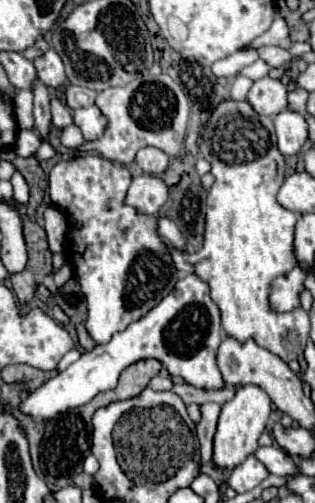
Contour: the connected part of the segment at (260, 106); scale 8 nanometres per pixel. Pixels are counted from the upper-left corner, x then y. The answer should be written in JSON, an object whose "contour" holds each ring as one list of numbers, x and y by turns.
{"contour":[[265,76,253,82,247,94,247,102,253,106,257,114,265,114,265,116,279,114,287,108,287,88,279,80]]}

